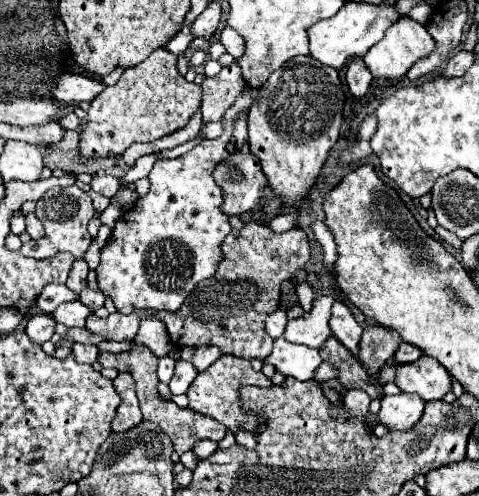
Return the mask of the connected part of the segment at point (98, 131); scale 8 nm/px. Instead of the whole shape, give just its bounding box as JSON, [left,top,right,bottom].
[79,49,201,159]

